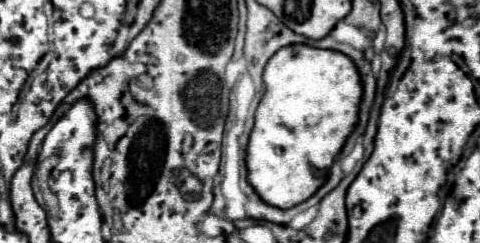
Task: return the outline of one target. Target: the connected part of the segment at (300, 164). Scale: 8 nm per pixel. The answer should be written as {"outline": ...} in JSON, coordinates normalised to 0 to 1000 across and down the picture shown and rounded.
{"outline":[[[635,181],[594,189],[560,239],[548,288],[552,387],[531,461],[531,519],[515,584],[515,741],[535,774],[535,798],[552,840],[577,840],[577,856],[610,856],[648,815],[677,749],[685,691],[710,626],[723,560],[735,543],[748,477],[752,329],[735,255],[694,206],[648,198]]]}

